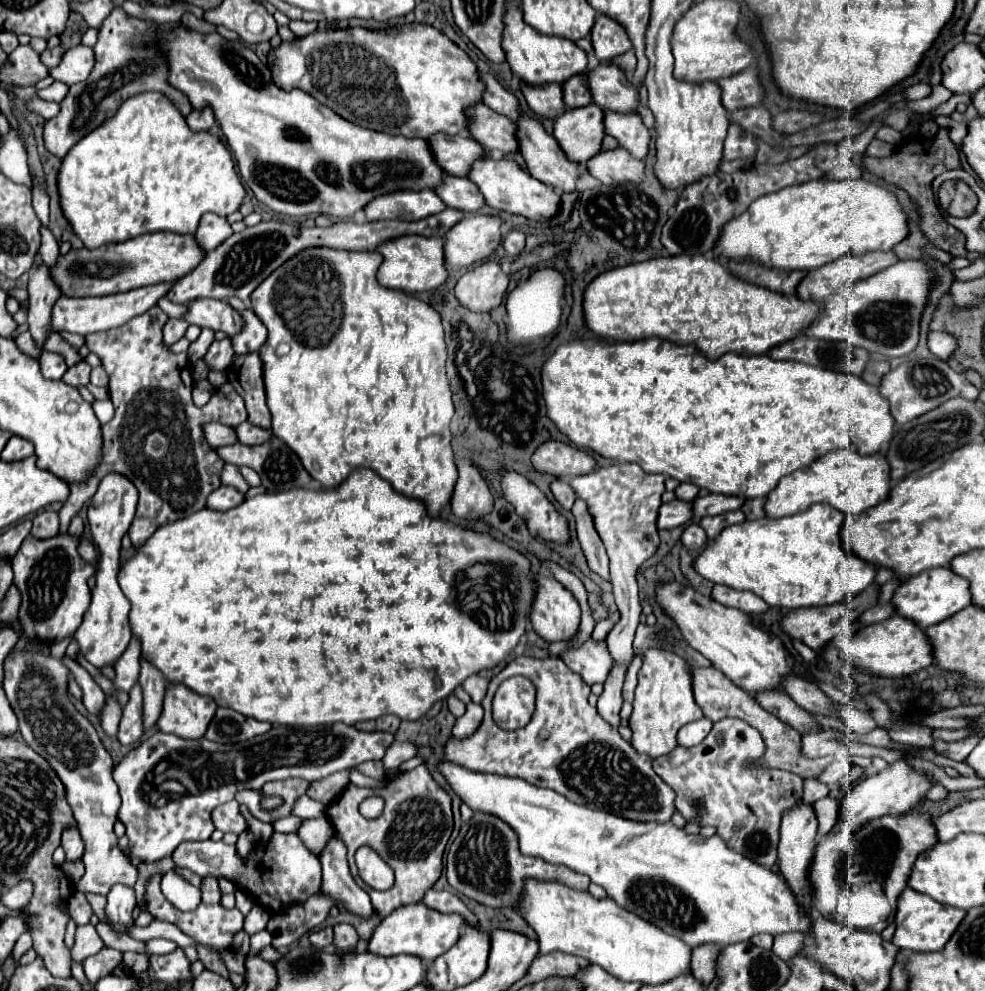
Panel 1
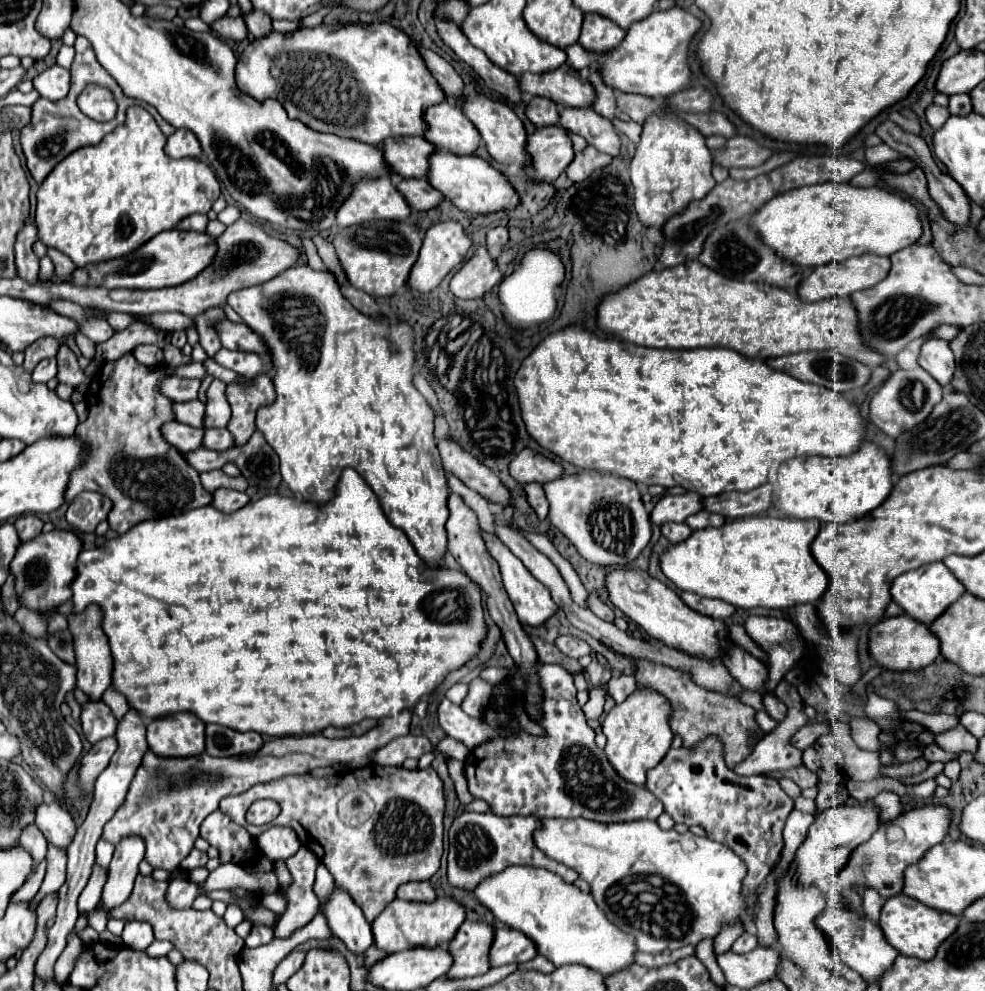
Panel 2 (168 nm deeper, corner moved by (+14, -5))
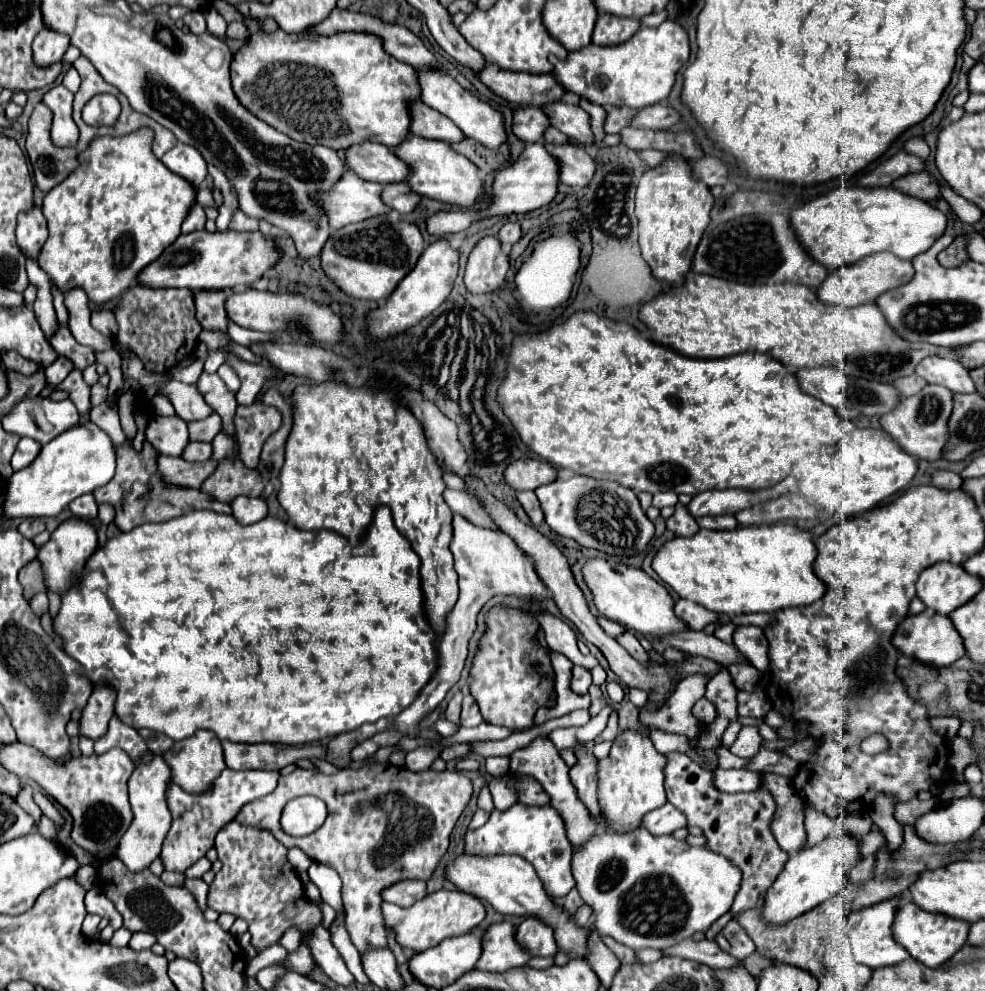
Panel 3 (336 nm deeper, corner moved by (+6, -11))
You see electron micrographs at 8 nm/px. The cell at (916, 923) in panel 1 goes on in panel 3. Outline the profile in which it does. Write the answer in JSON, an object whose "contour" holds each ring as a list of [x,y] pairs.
{"contour":[[[905,903],[897,909],[897,917],[893,921],[891,931],[893,931],[895,941],[899,945],[903,945],[913,959],[921,961],[927,967],[939,967],[951,955],[955,955],[955,951],[967,941],[969,923],[961,921],[961,919],[947,917],[947,915],[933,915],[929,911],[923,911],[915,903]]]}

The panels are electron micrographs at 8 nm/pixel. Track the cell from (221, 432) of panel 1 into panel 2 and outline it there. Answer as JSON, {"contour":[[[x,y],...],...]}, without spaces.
{"contour":[[[171,421],[171,423],[161,425],[161,435],[165,437],[165,441],[169,441],[169,445],[179,449],[181,453],[187,453],[201,447],[203,429],[195,429],[195,427]]]}

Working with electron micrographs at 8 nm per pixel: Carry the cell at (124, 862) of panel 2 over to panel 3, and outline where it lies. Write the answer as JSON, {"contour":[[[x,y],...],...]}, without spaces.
{"contour":[[[157,755],[153,759],[153,763],[135,767],[135,771],[131,773],[131,777],[127,781],[129,803],[131,803],[135,819],[129,825],[127,833],[121,837],[115,855],[133,873],[139,873],[139,871],[147,869],[159,857],[159,853],[161,853],[161,845],[163,845],[163,839],[165,839],[165,835],[169,831],[169,823],[171,823],[171,813],[169,813],[167,803],[165,803],[165,783],[169,783],[169,779],[171,779],[169,767]]]}

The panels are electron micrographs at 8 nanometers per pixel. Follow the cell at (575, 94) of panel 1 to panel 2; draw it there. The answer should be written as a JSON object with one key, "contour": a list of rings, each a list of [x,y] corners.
{"contour":[[[525,97],[525,115],[535,127],[557,125],[559,109],[545,97]]]}

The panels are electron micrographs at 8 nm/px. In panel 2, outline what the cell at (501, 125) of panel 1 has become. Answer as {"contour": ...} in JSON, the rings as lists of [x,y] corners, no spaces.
{"contour":[[[437,103],[425,111],[427,131],[423,139],[439,149],[447,149],[457,155],[473,155],[473,151],[481,143],[481,135],[477,129],[465,121],[465,115],[459,107],[451,103]]]}

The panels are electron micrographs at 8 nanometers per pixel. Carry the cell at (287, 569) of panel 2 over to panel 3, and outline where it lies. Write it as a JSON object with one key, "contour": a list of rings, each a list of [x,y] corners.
{"contour":[[[389,507],[375,509],[371,525],[357,543],[351,543],[347,537],[329,529],[321,529],[317,539],[315,531],[297,529],[273,515],[267,515],[253,525],[241,525],[233,515],[191,511],[189,515],[165,523],[139,525],[129,533],[109,539],[105,547],[91,555],[81,579],[61,595],[61,611],[53,623],[55,631],[63,637],[65,653],[83,665],[83,673],[93,683],[107,679],[117,689],[115,715],[133,729],[147,727],[173,741],[181,741],[197,729],[211,729],[219,739],[237,743],[267,741],[273,745],[303,745],[353,731],[363,723],[375,723],[383,717],[399,715],[417,699],[437,673],[437,633],[425,615],[419,563],[419,555],[411,549],[411,543],[407,543],[407,539],[395,529]]]}

